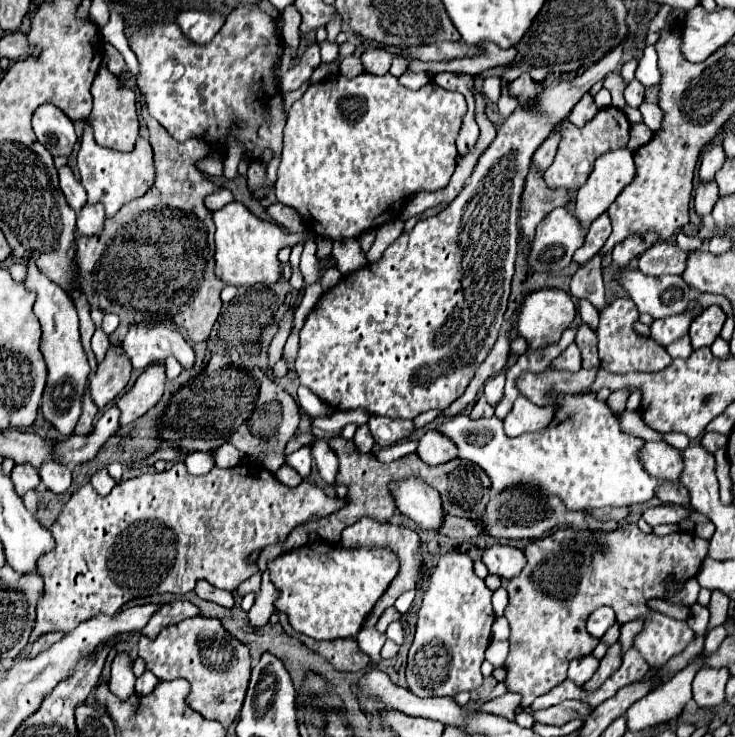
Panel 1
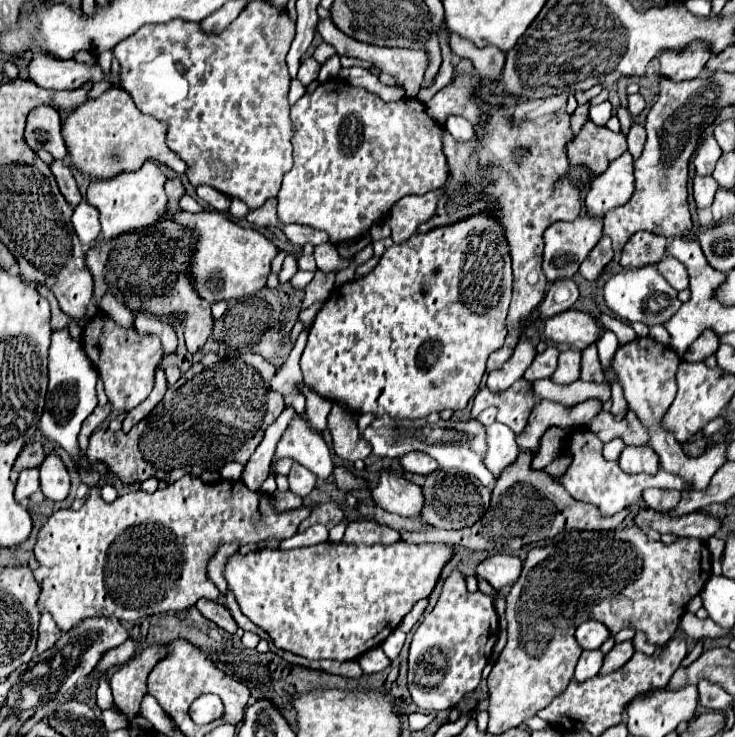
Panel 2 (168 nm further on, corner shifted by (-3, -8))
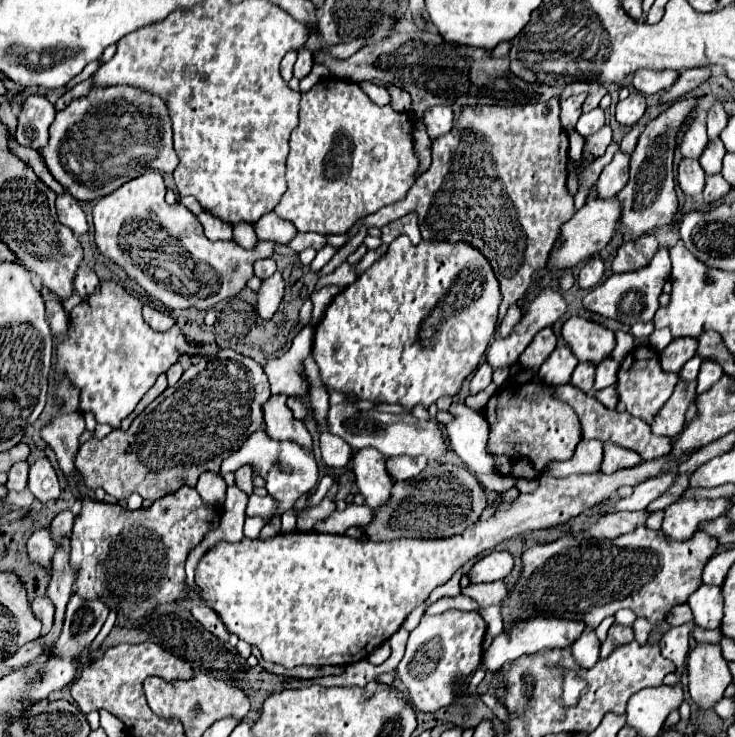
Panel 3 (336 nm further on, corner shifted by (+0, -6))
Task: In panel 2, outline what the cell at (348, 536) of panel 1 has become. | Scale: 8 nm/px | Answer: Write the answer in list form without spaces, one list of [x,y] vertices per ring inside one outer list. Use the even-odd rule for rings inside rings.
[[[351,521],[345,529],[343,543],[357,543],[357,545],[391,545],[401,541],[401,535],[385,525],[375,521]]]

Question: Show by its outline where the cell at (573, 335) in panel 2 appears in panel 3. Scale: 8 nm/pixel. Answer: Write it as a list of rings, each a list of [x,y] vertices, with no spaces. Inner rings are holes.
[[[572,317],[562,327],[562,337],[580,363],[598,365],[614,349],[614,333],[588,319]]]

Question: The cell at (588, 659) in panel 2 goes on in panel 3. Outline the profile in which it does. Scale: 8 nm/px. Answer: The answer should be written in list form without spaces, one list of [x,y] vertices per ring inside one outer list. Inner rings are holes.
[[[586,629],[580,639],[572,643],[572,655],[580,667],[592,667],[598,661],[600,641],[592,629]]]

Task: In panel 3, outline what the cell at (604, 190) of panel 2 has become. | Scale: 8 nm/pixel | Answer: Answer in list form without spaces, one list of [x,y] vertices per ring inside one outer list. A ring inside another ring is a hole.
[[[616,151],[614,159],[604,167],[596,183],[598,197],[604,197],[604,199],[614,197],[628,183],[628,161],[630,161],[630,155]]]

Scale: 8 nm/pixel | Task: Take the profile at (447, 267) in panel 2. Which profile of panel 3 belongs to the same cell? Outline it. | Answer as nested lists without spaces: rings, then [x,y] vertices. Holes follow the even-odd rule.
[[[402,235],[390,243],[388,253],[364,271],[356,283],[334,297],[314,331],[312,355],[322,381],[336,391],[354,393],[356,399],[376,403],[398,403],[408,411],[416,403],[430,407],[440,397],[454,397],[464,379],[476,371],[494,339],[498,305],[500,287],[496,277],[474,247],[440,241],[412,245]]]

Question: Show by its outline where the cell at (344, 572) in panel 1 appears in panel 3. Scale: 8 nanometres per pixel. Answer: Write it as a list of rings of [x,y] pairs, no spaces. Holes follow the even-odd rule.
[[[662,459],[656,463],[640,463],[630,469],[620,469],[616,473],[588,473],[588,475],[568,475],[564,479],[542,475],[538,489],[526,495],[518,495],[508,507],[500,507],[494,515],[476,521],[462,535],[452,539],[396,539],[396,541],[370,541],[352,539],[346,535],[326,535],[326,533],[286,533],[268,539],[248,539],[238,543],[220,541],[200,559],[194,575],[194,583],[200,591],[200,599],[216,611],[230,635],[256,647],[264,661],[272,661],[292,669],[296,665],[350,665],[366,659],[376,647],[388,641],[404,623],[406,615],[424,603],[432,589],[444,585],[458,567],[462,567],[472,557],[496,547],[498,543],[522,535],[526,531],[548,529],[566,523],[568,519],[580,515],[582,511],[604,503],[622,485],[638,485],[656,471],[660,471]]]

